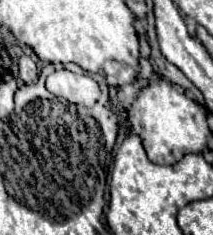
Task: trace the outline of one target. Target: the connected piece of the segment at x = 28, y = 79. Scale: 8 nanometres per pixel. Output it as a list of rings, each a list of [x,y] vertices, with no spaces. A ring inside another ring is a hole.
[[[21,56],[19,58],[19,78],[25,82],[25,84],[31,84],[37,80],[37,66],[35,62],[29,58],[29,56]]]

